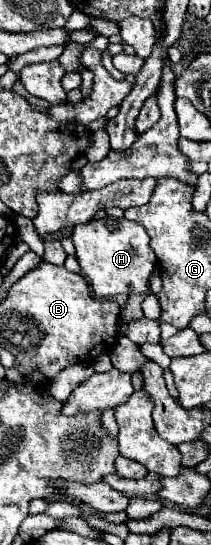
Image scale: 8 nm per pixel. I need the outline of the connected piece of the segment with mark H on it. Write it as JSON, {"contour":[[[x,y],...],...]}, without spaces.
{"contour":[[[106,216],[100,220],[90,220],[82,226],[74,226],[70,238],[76,246],[78,266],[90,280],[90,288],[96,298],[146,290],[146,278],[156,266],[156,256],[150,248],[146,230],[138,222]]]}

